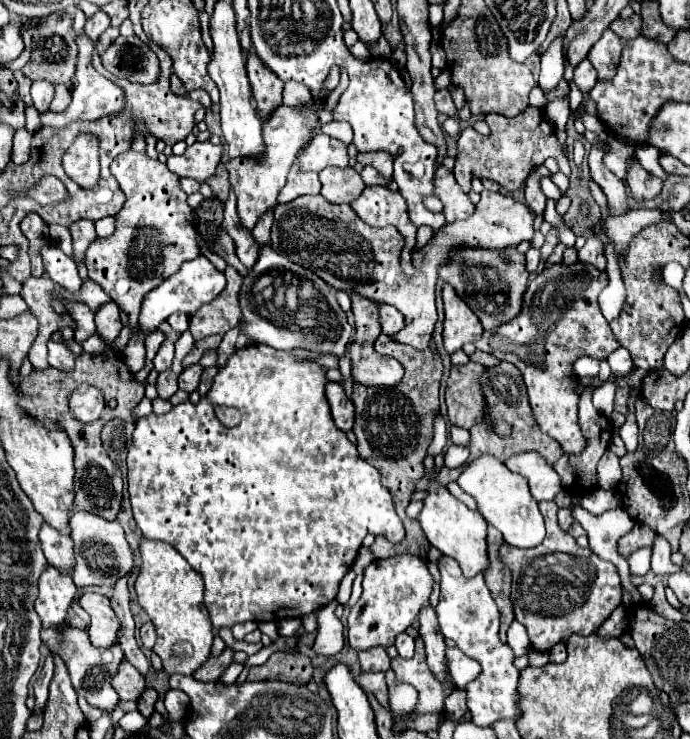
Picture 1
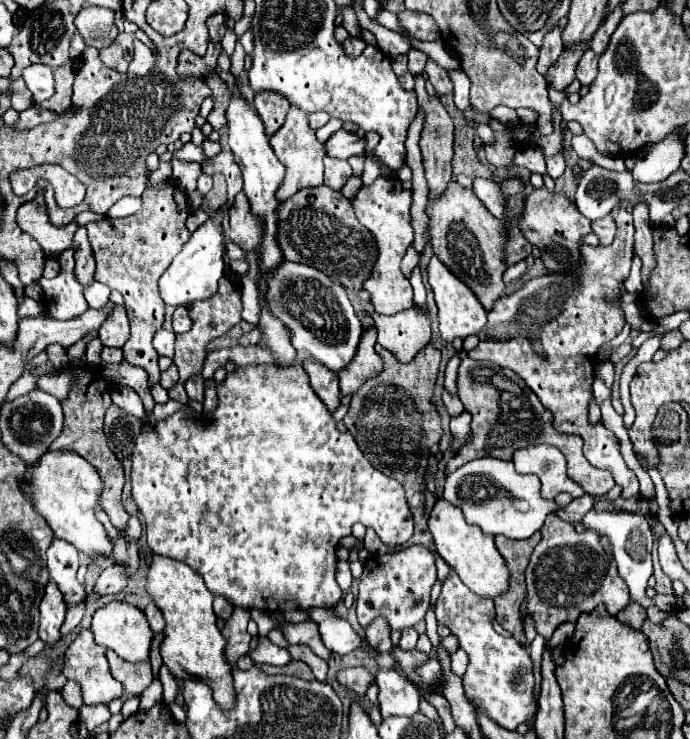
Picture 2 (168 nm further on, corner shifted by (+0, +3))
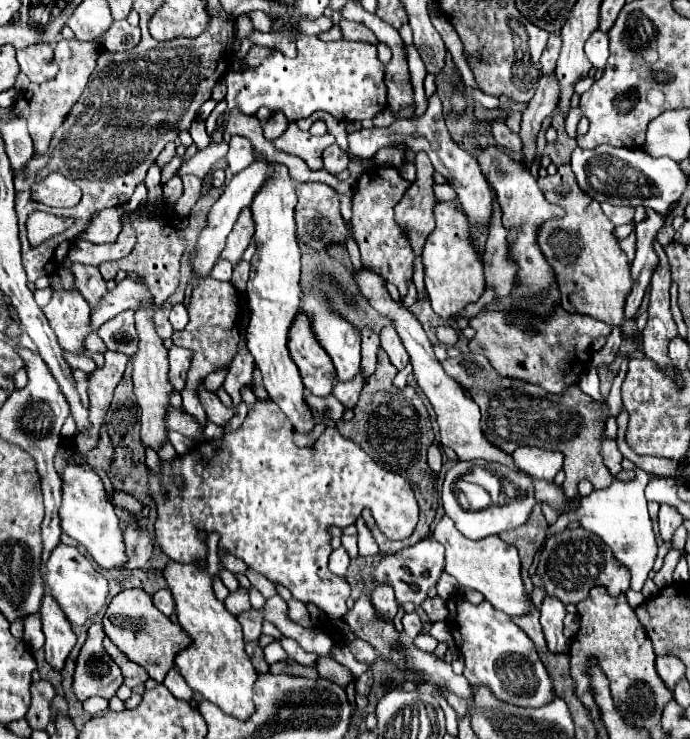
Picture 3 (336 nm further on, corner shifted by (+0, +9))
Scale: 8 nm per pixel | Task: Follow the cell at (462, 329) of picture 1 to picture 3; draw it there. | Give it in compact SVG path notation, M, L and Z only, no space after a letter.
M438 201L434 207L434 219L436 219L436 227L424 245L422 265L424 265L426 289L434 313L442 319L450 319L456 313L460 313L468 303L478 301L486 285L484 285L482 261L478 257L478 249L474 249L474 241L470 241L472 225L468 223L468 217L460 201Z

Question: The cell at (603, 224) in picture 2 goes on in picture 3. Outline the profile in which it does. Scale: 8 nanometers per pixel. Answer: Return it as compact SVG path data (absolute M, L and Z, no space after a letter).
M602 203L602 211L604 215L614 223L614 225L624 225L624 223L630 223L632 217L634 217L634 209L630 207L624 207L624 205L606 205Z

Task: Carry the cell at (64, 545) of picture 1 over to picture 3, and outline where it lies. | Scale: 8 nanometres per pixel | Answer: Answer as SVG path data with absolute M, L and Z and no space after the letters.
M60 543L52 551L46 563L46 583L50 587L50 595L56 599L58 607L64 611L66 619L72 625L84 625L106 603L108 581L94 569L94 565L76 547L68 547Z

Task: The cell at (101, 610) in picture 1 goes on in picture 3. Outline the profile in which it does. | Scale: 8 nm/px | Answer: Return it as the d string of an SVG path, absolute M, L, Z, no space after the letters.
M124 589L110 601L104 615L104 633L130 661L142 665L158 683L162 683L166 673L174 667L174 657L192 643L190 635L186 635L178 623L172 623L156 609L152 597L144 589Z

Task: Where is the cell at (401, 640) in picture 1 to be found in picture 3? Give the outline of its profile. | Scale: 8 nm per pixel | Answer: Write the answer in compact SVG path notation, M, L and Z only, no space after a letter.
M416 611L404 613L402 625L404 625L404 635L406 635L406 639L414 639L414 637L420 633L420 629L422 629L422 621L420 621L420 617L418 617Z

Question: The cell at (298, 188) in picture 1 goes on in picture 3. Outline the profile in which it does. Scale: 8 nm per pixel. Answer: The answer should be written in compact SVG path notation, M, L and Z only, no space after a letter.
M290 123L286 133L274 141L280 151L302 157L310 169L322 169L322 151L334 143L334 135L326 133L322 137L314 137L308 131L298 129L296 123Z

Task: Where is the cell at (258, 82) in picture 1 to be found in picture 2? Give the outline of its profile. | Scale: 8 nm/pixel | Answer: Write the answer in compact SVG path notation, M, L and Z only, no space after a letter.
M262 91L262 93L254 95L254 109L258 111L260 119L264 121L268 137L282 127L288 107L290 107L290 103L286 103L286 99L282 99L282 95L274 95L274 91Z

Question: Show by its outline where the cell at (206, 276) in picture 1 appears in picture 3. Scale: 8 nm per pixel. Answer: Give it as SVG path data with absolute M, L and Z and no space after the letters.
M254 161L252 165L248 165L246 169L242 169L242 173L236 173L236 175L230 179L230 183L226 185L222 197L212 205L212 209L210 209L210 213L208 213L208 223L206 223L206 227L202 229L200 237L198 237L196 255L192 257L192 271L194 271L200 279L204 279L204 277L210 275L212 267L216 265L216 261L218 261L218 257L220 257L224 245L226 245L226 237L228 237L228 233L232 231L232 227L234 227L234 223L236 223L240 211L242 211L244 207L250 207L250 205L252 205L254 195L268 183L268 179L272 177L272 173L274 173L274 167L272 167L270 163L266 163L266 161Z

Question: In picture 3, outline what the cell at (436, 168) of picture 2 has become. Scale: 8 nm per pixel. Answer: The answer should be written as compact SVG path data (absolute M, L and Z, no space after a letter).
M416 153L416 169L416 181L396 205L396 221L398 225L402 225L402 231L406 233L414 255L420 255L426 237L434 229L432 209L436 205L436 197L432 191L434 169L426 153Z

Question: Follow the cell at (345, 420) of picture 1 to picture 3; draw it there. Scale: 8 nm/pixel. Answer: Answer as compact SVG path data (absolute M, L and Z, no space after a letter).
M298 309L294 325L290 325L288 349L300 369L304 387L314 395L328 395L336 383L334 365L330 355L322 349L322 345L318 345L318 339L310 327L310 315L304 309Z

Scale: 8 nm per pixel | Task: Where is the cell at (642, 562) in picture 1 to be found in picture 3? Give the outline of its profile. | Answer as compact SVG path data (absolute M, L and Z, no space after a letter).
M636 469L636 477L632 481L620 481L614 477L614 481L606 489L594 489L588 497L582 497L580 507L574 513L560 515L558 521L548 529L548 535L560 533L560 529L566 527L568 523L578 521L584 529L600 535L602 541L606 541L606 545L614 551L614 557L630 569L632 573L630 589L642 591L642 585L654 567L654 559L658 551L656 535L652 531L652 521L644 497L644 489L652 479L660 479L660 477L654 473L646 473L642 469Z

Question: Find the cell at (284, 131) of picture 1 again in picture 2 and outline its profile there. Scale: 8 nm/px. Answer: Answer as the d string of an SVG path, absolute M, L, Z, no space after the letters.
M242 191L236 195L234 205L230 209L228 237L244 249L258 247L258 219L250 215L250 203L246 203L246 195L242 195Z

